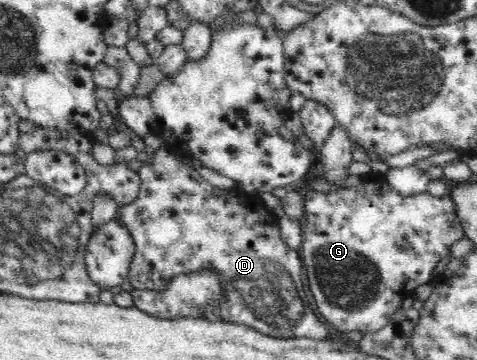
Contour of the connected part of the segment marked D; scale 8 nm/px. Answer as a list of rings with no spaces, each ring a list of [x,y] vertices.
[[[161,148],[151,156],[152,161],[138,171],[140,179],[137,197],[118,208],[117,221],[130,233],[133,240],[133,257],[129,280],[134,289],[162,293],[178,276],[208,270],[220,277],[222,302],[218,306],[206,304],[200,308],[202,317],[220,317],[222,321],[242,324],[272,338],[314,338],[325,340],[329,335],[326,326],[318,320],[316,302],[308,294],[309,278],[304,278],[300,250],[284,241],[279,218],[264,205],[259,196],[250,195],[236,187],[234,192],[210,185],[194,167],[177,159]]]

